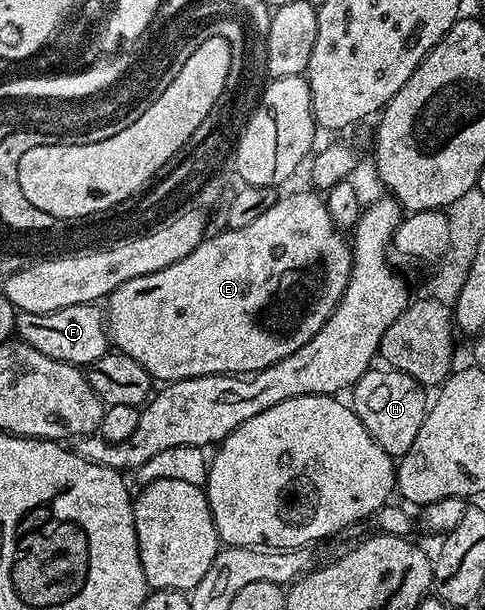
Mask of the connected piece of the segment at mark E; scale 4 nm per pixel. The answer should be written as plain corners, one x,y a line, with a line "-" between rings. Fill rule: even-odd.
315,191
292,192
289,196
281,195
266,214
260,215
250,226
241,228
228,228
217,236
209,235
194,251
186,254
178,262
166,266
166,270
158,270
154,274
142,274
138,278
130,278
130,282
122,282
107,297
106,323
108,335
115,351
134,358
134,362
142,365
156,382
171,382
173,380
185,380
186,378
198,378
199,376
227,376
229,374
251,374
260,372
263,368
274,366
282,362
290,354
302,350
318,330
330,318
330,314
338,306
342,294
348,285
350,270
352,269
352,245
346,239
345,233
337,228
330,218
328,208
323,199

